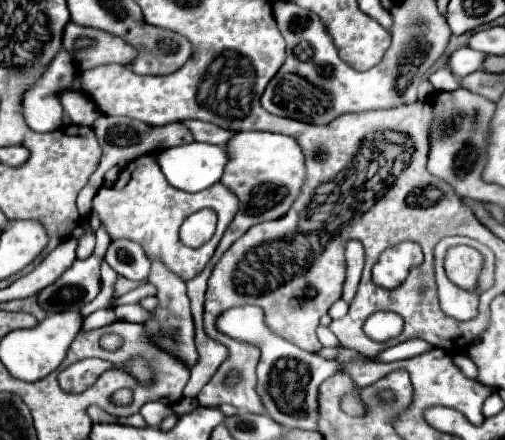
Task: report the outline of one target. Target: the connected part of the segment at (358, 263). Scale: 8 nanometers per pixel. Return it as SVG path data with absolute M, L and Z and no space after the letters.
M349 242L345 256L347 256L347 278L343 284L343 296L341 298L345 302L351 302L355 296L359 278L361 278L361 270L363 270L363 246Z

